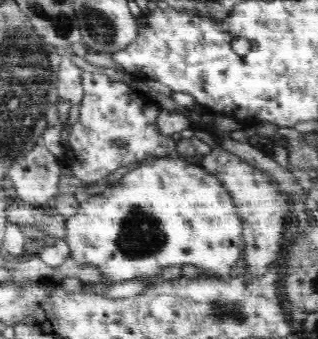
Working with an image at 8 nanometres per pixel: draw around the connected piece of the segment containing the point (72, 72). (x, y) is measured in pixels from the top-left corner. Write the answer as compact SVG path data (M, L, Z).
M60 51L62 62L57 72L58 100L69 102L70 106L77 106L82 101L84 90L81 82L83 71L72 63L71 57Z

